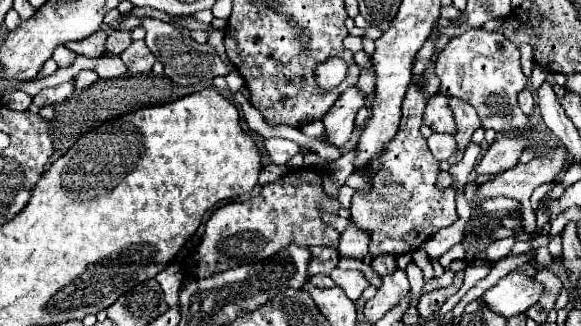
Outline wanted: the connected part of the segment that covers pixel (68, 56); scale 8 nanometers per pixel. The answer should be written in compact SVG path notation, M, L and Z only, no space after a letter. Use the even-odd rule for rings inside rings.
M58 46L58 48L54 50L52 58L54 58L54 62L58 64L58 68L66 68L66 66L70 66L70 64L76 60L76 54L70 52L70 50L64 50L64 46Z

